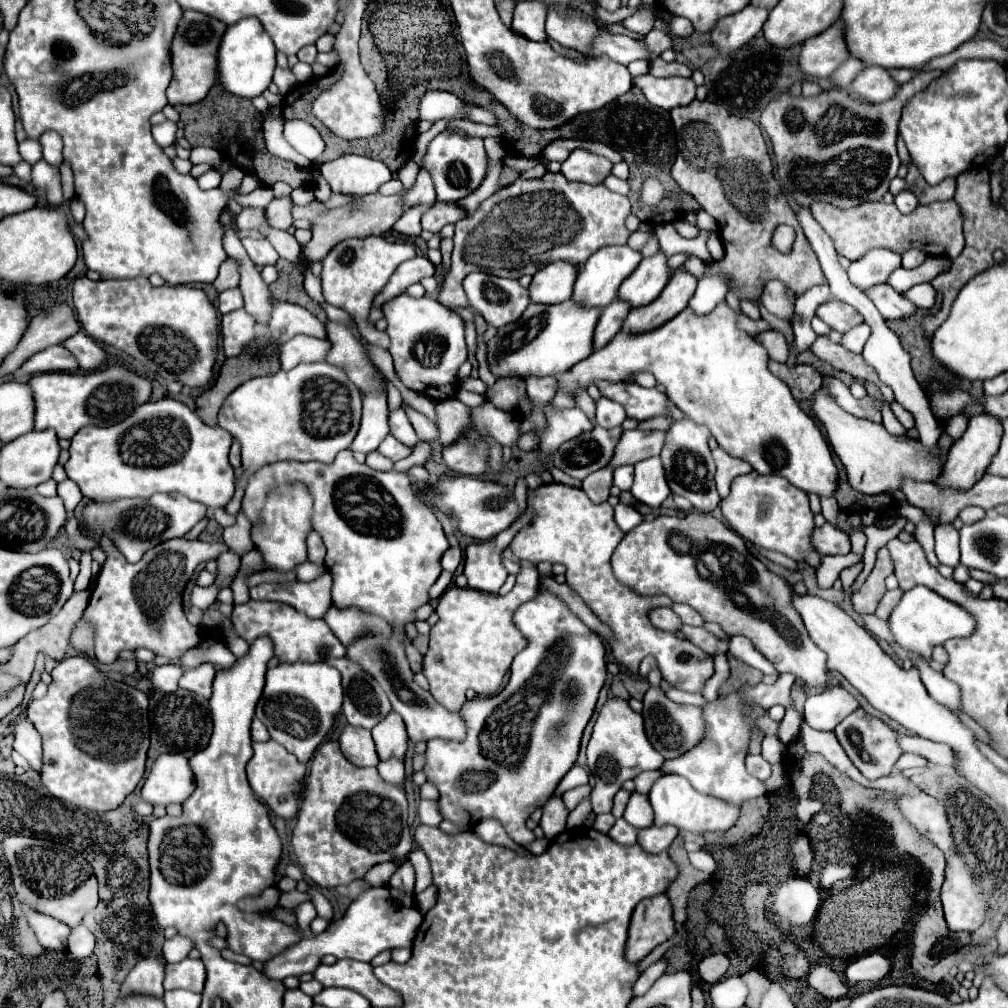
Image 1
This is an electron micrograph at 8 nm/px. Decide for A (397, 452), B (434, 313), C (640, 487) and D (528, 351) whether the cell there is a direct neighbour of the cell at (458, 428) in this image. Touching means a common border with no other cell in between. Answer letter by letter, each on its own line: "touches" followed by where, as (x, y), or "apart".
A: apart
B: touches (445, 399)
C: apart
D: apart

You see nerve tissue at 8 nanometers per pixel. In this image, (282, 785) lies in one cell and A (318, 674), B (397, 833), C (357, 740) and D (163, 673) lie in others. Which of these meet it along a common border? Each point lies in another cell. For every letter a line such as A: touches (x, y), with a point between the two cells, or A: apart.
A: touches (289, 751)
B: touches (303, 790)
C: apart
D: apart

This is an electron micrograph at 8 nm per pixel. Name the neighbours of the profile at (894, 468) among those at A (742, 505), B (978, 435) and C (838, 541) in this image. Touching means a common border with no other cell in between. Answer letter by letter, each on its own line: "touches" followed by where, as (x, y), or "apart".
A: apart
B: touches (940, 474)
C: apart

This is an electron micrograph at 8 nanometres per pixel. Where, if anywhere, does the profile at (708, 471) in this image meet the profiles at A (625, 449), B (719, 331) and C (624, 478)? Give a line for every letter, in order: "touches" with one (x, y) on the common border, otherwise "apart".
A: touches (664, 443)
B: touches (699, 424)
C: apart

